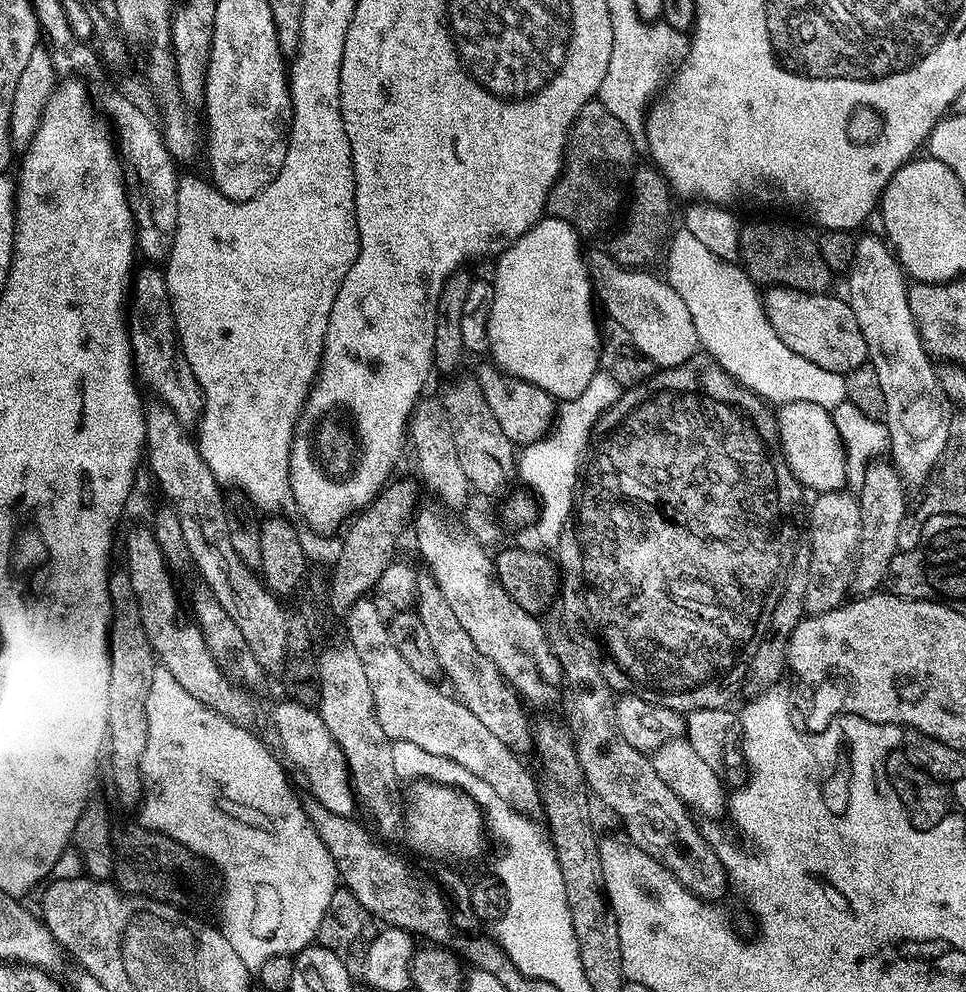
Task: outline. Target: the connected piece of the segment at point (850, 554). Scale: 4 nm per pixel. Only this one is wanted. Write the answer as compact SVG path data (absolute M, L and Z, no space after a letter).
M848 490L821 492L815 499L817 500L812 504L812 522L810 522L810 528L815 533L813 537L815 555L813 565L806 570L813 572L813 587L809 596L811 608L825 612L845 603L849 595L847 592L852 588L856 560L860 554L862 510L859 499Z

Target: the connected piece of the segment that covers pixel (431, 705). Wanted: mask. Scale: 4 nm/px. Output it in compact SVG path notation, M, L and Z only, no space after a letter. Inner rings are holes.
M372 598L359 600L348 612L346 623L347 639L354 646L358 658L362 658L362 667L374 694L378 723L393 742L413 744L422 751L463 764L519 812L532 814L540 808L540 785L537 777L533 773L531 776L527 766L520 761L523 759L512 752L506 742L497 738L459 698L452 694L447 696L439 688L439 683L429 682L414 672L399 653L386 616L376 609Z

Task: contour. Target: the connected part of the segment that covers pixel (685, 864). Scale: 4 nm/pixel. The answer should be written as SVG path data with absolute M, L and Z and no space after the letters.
M553 635L550 643L552 652L560 663L563 687L568 687L564 692L564 704L568 707L569 714L572 715L570 731L589 793L593 797L601 796L605 806L613 808L620 815L625 828L623 831L634 846L638 846L647 856L654 858L666 870L670 870L670 874L674 874L674 878L678 878L678 882L682 882L686 890L690 890L696 896L701 896L706 901L715 901L717 899L715 896L723 888L729 887L724 864L720 861L720 853L715 847L712 849L708 845L707 838L700 833L699 826L692 821L694 816L689 807L658 776L652 765L651 755L634 750L634 746L630 746L630 742L626 742L620 736L614 723L614 695L612 696L611 690L608 689L610 681L604 675L598 660L596 664L595 658L588 653L587 646L579 644L572 636Z

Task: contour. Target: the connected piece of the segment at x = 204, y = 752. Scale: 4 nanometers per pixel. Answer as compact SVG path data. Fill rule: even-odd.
M168 668L156 669L150 694L146 698L146 714L148 741L146 754L142 754L140 763L140 773L144 779L142 802L176 796L178 784L188 788L184 790L184 800L170 806L146 806L141 803L138 812L143 819L143 827L152 829L154 822L160 820L161 831L168 816L172 816L174 826L180 812L194 812L196 820L188 820L188 836L183 840L186 847L194 846L194 850L202 850L202 854L206 854L206 862L220 871L222 880L254 882L254 890L246 888L238 896L240 906L254 904L254 908L228 908L222 913L223 931L230 946L238 950L238 958L242 958L250 970L258 970L267 959L275 956L295 957L297 952L317 939L322 914L326 914L326 906L330 906L330 898L334 898L338 887L338 873L330 850L326 850L316 827L304 813L301 797L296 797L284 773L285 765L278 759L277 753L271 747L268 749L252 730L220 716L194 698L194 694L184 690Z

